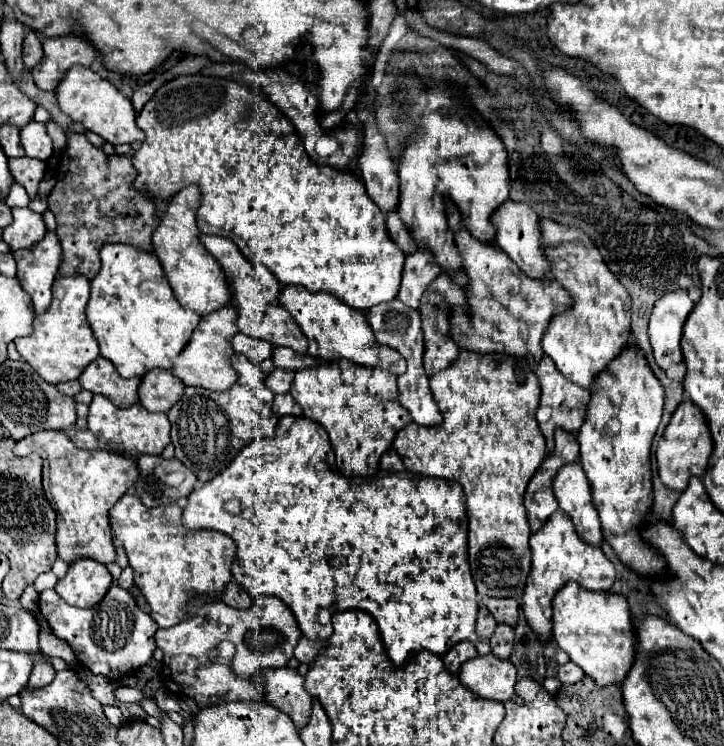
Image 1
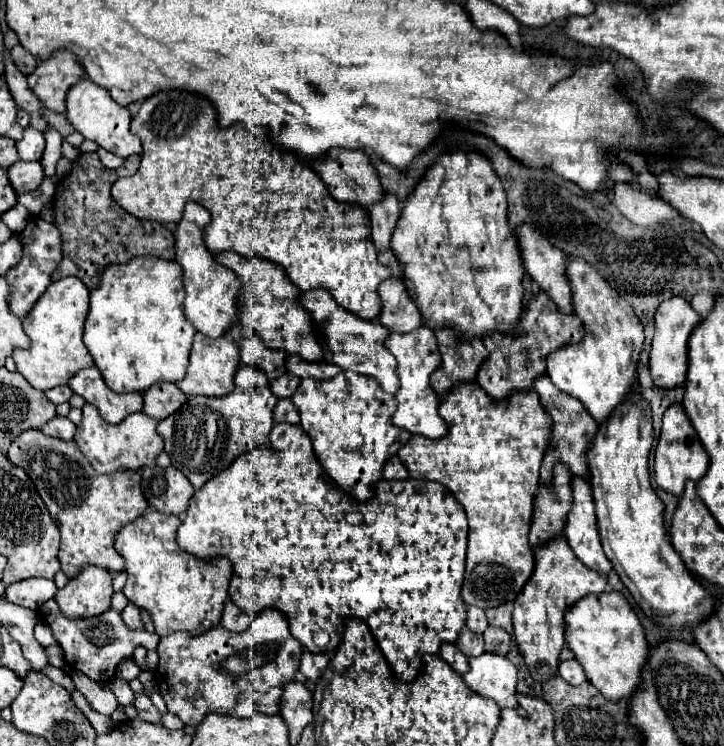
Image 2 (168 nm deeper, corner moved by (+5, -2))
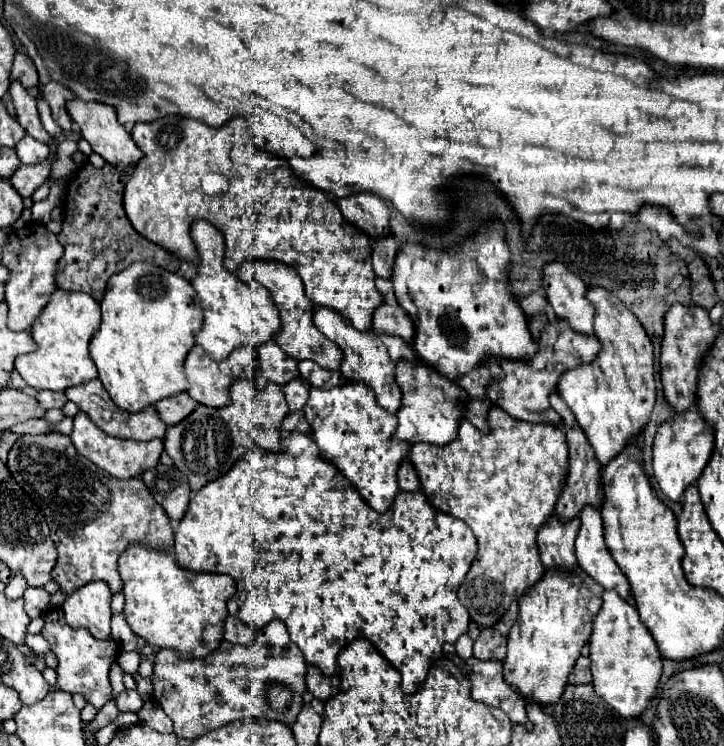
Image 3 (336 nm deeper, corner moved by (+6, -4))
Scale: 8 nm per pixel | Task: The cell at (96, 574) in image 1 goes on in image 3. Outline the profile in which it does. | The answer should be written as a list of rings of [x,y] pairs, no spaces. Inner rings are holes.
[[[104,582],[78,588],[62,606],[68,626],[86,628],[96,640],[106,640],[110,636],[110,600],[112,592]]]

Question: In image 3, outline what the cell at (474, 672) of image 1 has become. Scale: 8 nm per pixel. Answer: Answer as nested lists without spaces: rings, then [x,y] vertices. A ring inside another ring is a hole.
[[[468,660],[470,666],[470,682],[472,682],[472,698],[502,708],[508,718],[514,724],[524,724],[526,728],[532,728],[530,720],[526,718],[524,700],[516,696],[516,692],[504,682],[502,676],[502,661],[499,660]]]

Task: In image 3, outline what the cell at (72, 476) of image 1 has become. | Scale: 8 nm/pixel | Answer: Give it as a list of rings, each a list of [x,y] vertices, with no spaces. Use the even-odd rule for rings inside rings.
[[[64,434],[20,436],[8,454],[8,470],[24,492],[36,494],[42,500],[50,536],[58,550],[52,580],[64,594],[72,594],[76,588],[94,580],[106,582],[112,594],[116,594],[122,590],[118,558],[128,546],[142,544],[164,552],[172,552],[174,548],[170,518],[164,516],[166,512],[156,504],[146,484],[138,478],[112,478],[80,456]]]

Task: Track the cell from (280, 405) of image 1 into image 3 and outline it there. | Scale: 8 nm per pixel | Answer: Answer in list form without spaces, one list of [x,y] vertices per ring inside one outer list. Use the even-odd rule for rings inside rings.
[[[290,412],[288,420],[284,420],[282,424],[284,432],[304,432],[310,434],[312,428],[308,428],[308,422],[304,420],[304,412]]]

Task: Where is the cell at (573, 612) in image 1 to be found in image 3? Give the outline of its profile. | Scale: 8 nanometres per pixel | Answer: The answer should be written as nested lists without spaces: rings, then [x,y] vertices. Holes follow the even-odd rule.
[[[612,590],[604,592],[602,598],[604,602],[598,616],[594,618],[590,636],[590,660],[594,678],[592,684],[596,694],[608,700],[616,712],[620,712],[624,718],[636,718],[656,696],[656,688],[662,676],[662,656],[632,604],[628,604]]]

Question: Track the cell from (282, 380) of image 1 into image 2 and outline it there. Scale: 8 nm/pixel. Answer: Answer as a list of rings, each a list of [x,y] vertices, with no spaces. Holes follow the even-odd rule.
[[[283,374],[281,378],[275,378],[271,380],[271,388],[273,388],[273,394],[277,394],[277,398],[291,398],[291,394],[297,390],[299,386],[299,378],[293,376],[293,374]]]

